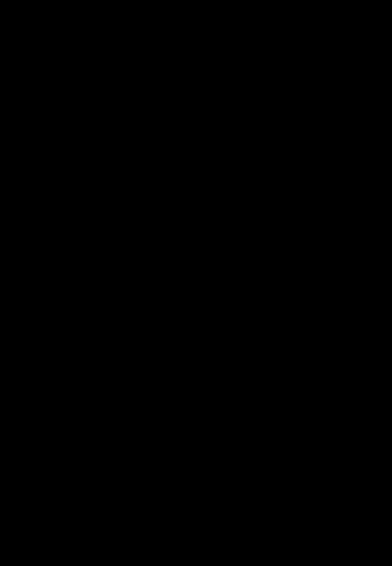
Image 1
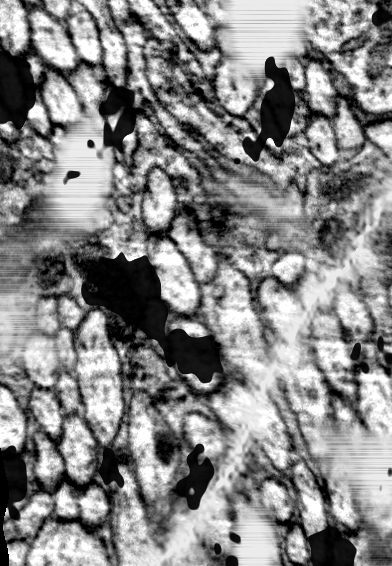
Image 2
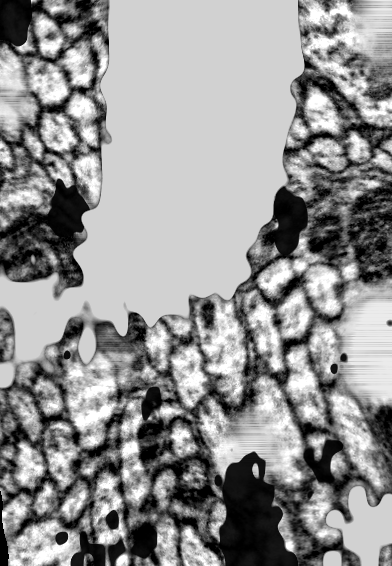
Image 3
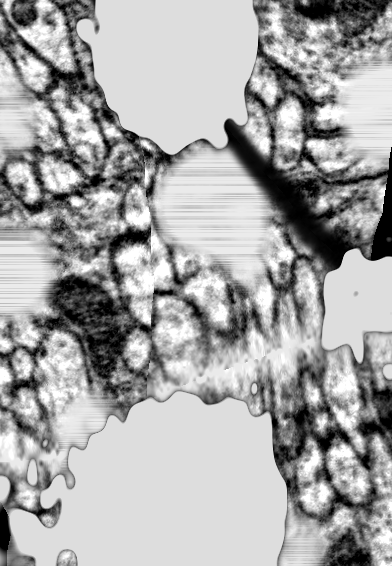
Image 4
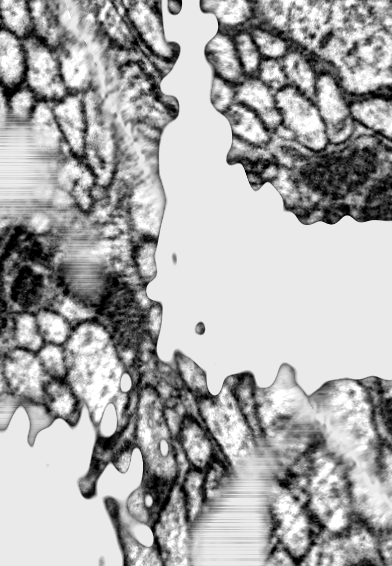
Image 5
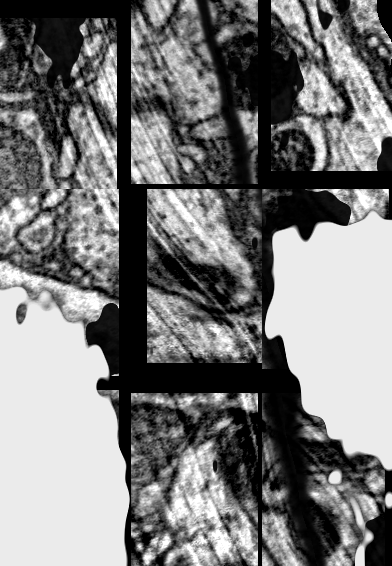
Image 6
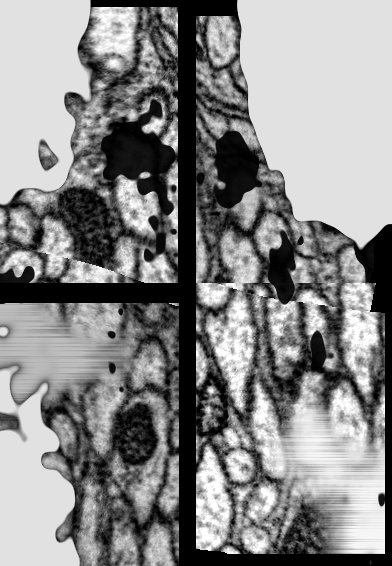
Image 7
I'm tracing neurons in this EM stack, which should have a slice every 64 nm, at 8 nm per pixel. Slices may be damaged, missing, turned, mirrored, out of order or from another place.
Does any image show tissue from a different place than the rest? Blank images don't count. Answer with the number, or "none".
6

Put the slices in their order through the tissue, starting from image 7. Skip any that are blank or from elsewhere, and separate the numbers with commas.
7, 4, 5, 2, 3

